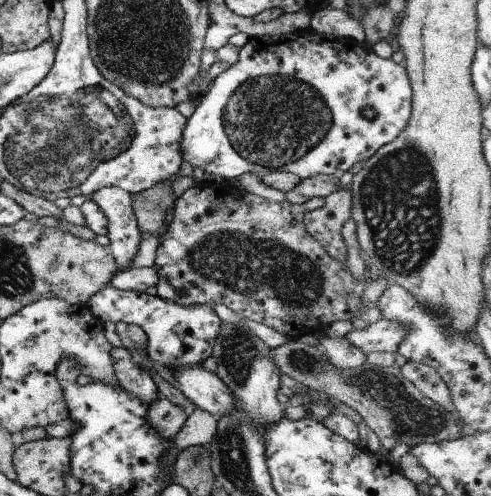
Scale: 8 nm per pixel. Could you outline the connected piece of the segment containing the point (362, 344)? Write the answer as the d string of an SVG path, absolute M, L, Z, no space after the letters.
M388 319L372 321L363 331L352 330L345 337L368 356L371 352L398 353L409 328Z

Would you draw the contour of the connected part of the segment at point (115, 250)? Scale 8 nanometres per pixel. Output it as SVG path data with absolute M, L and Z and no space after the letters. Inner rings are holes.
M104 187L92 193L91 199L97 202L106 215L109 222L109 233L107 236L110 239L108 250L117 262L118 267L132 268L131 260L135 257L140 241L140 230L137 223L135 212L133 211L133 198L127 190L120 187Z

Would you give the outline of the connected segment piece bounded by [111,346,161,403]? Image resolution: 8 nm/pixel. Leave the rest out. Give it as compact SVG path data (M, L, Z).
M113 347L111 359L117 382L124 390L149 403L160 398L151 373L135 363L133 354L126 347Z

